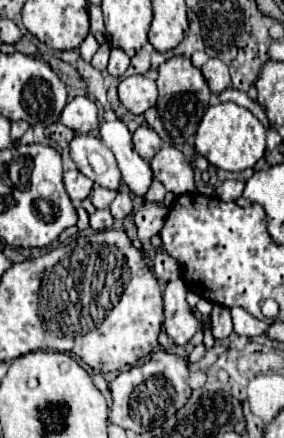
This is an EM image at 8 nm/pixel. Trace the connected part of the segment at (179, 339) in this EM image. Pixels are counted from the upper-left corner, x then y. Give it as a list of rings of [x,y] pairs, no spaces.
[[[183,280],[169,282],[163,292],[165,302],[165,322],[163,328],[169,334],[171,342],[175,346],[187,344],[193,334],[199,330],[199,326],[205,326],[205,322],[197,322],[187,306],[187,286]]]

